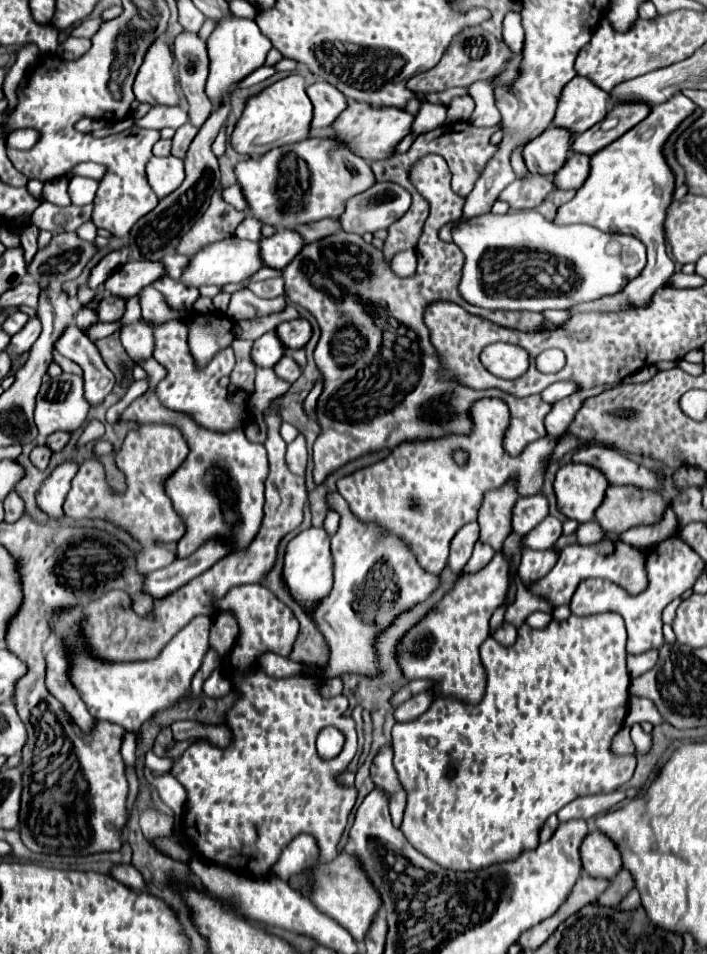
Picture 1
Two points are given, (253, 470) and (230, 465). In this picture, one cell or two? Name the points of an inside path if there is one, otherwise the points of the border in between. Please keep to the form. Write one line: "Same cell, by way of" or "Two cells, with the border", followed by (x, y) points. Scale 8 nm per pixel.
Same cell, by way of (251, 470)

